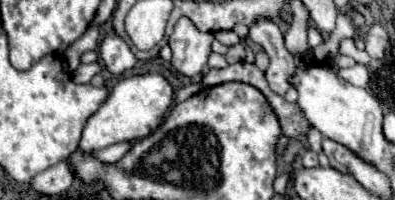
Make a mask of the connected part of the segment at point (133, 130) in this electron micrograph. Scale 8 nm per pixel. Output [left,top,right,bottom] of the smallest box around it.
[79,74,173,152]

